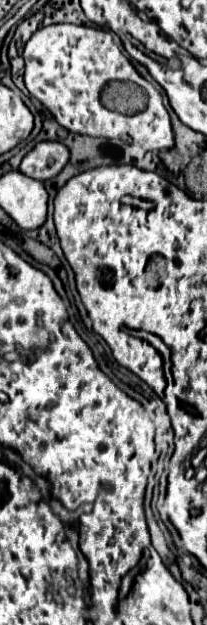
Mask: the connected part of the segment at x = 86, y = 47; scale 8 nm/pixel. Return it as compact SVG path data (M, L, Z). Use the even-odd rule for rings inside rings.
M52 24L40 28L24 46L24 60L24 82L28 92L40 100L42 106L46 106L56 122L68 132L100 138L120 138L126 142L136 142L144 150L162 150L174 146L170 116L162 104L160 92L136 72L130 60L114 44L108 30L76 24ZM140 86L148 94L148 106L146 110L134 114L138 110L138 100L146 100Z

